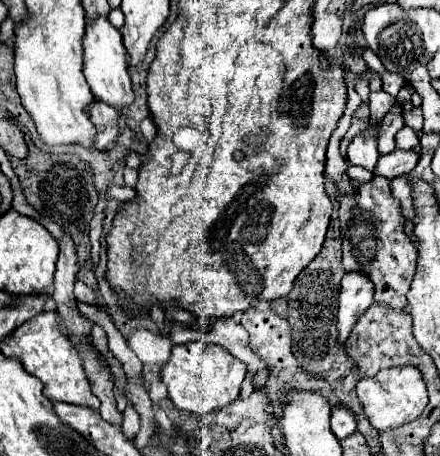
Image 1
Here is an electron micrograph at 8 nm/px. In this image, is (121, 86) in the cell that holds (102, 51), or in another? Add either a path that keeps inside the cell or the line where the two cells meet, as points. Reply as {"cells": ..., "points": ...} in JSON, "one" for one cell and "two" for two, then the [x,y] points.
{"cells":"one","points":[[110,70]]}

